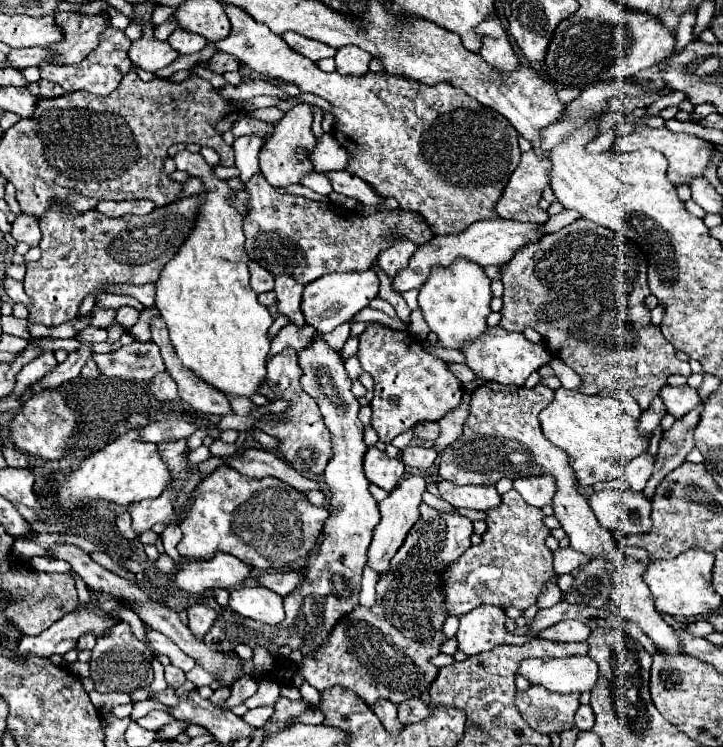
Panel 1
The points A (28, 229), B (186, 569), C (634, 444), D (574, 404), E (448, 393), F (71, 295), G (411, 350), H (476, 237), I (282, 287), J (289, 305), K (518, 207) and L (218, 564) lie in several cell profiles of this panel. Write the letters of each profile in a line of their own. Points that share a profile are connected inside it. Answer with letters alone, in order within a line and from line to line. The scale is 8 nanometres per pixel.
A
B L
C D
E G
F
H
I J
K

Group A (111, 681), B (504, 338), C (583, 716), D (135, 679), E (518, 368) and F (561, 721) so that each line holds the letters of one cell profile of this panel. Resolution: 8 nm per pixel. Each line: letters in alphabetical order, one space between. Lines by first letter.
A D
B E
C
F

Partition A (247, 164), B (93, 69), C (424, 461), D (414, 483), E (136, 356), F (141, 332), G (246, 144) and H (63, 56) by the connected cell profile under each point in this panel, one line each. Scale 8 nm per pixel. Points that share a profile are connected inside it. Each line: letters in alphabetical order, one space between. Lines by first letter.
A G
B
C
D
E
F
H

